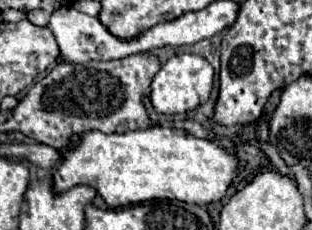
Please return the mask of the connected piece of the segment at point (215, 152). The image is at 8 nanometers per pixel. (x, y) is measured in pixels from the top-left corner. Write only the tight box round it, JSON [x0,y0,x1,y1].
[53,126,247,208]

